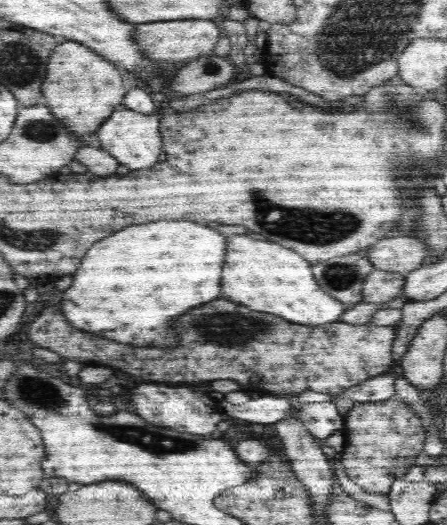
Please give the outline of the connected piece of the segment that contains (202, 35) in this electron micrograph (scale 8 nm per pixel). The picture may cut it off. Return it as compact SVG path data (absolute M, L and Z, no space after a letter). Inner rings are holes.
M173 20L135 24L135 42L143 49L143 54L159 63L171 65L175 62L189 62L201 56L213 54L219 41L221 26L213 20ZM155 43L155 45L153 45ZM159 43L159 45L157 45Z

